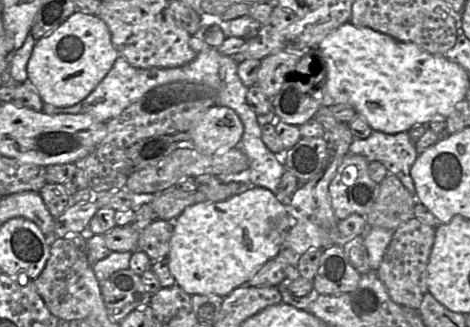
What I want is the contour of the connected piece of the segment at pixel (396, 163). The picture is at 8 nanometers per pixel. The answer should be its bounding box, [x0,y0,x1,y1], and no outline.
[349,131,418,195]

